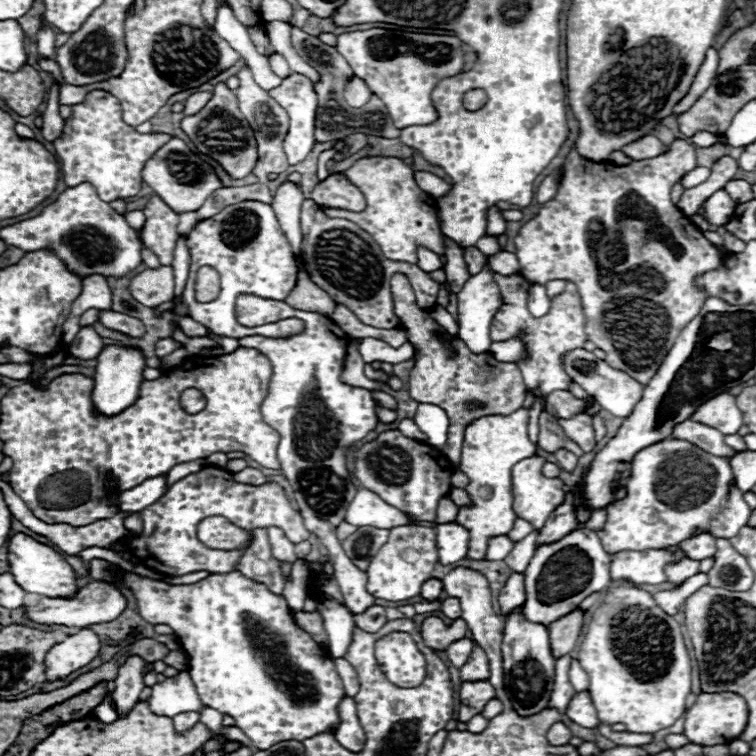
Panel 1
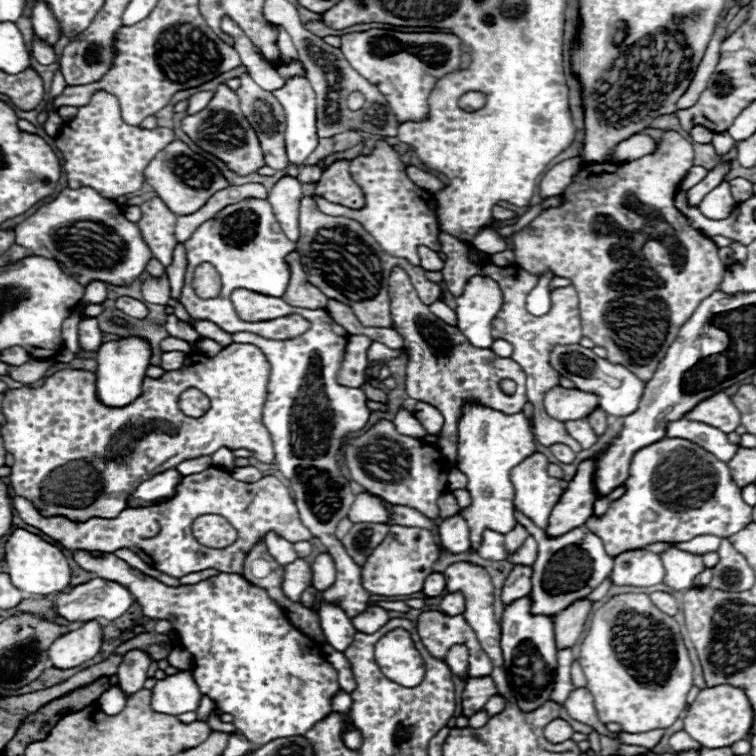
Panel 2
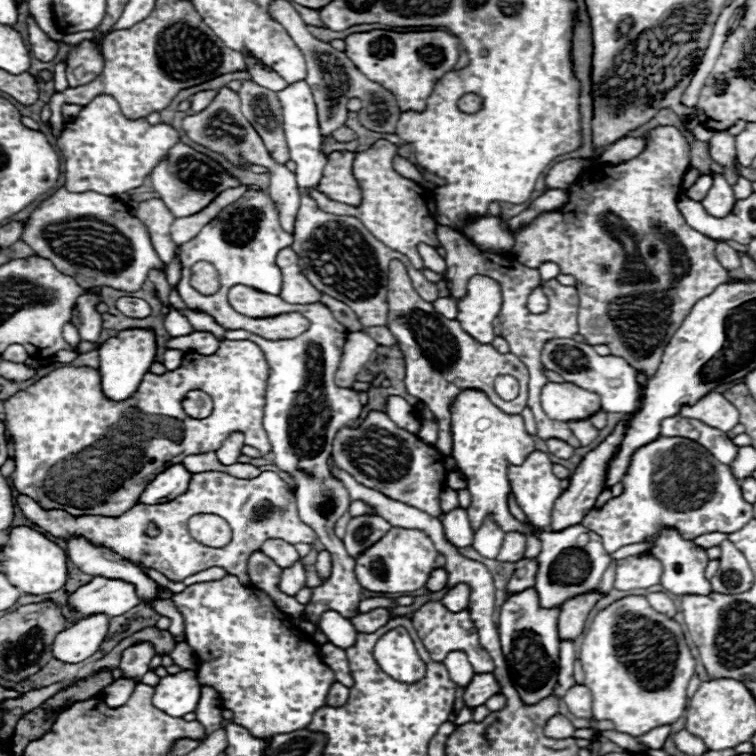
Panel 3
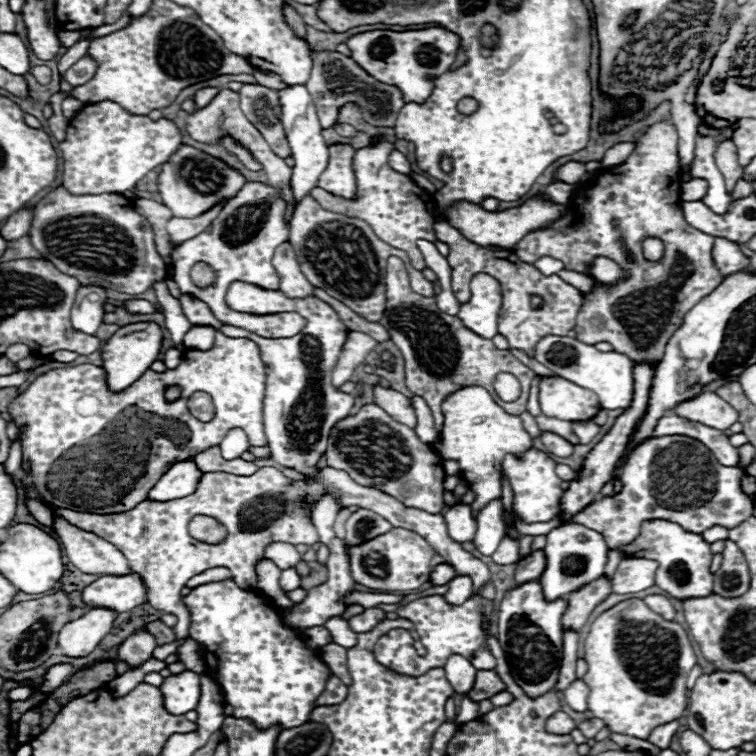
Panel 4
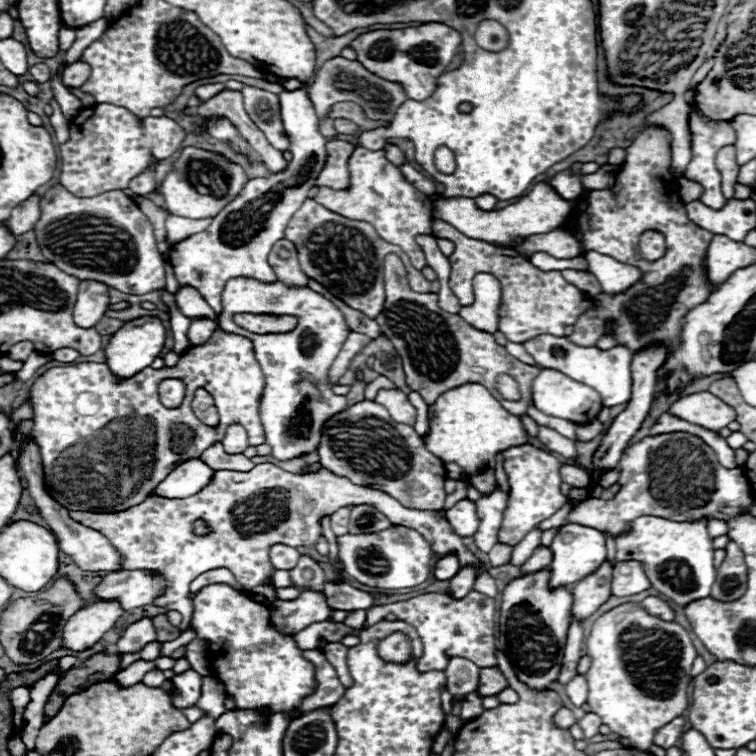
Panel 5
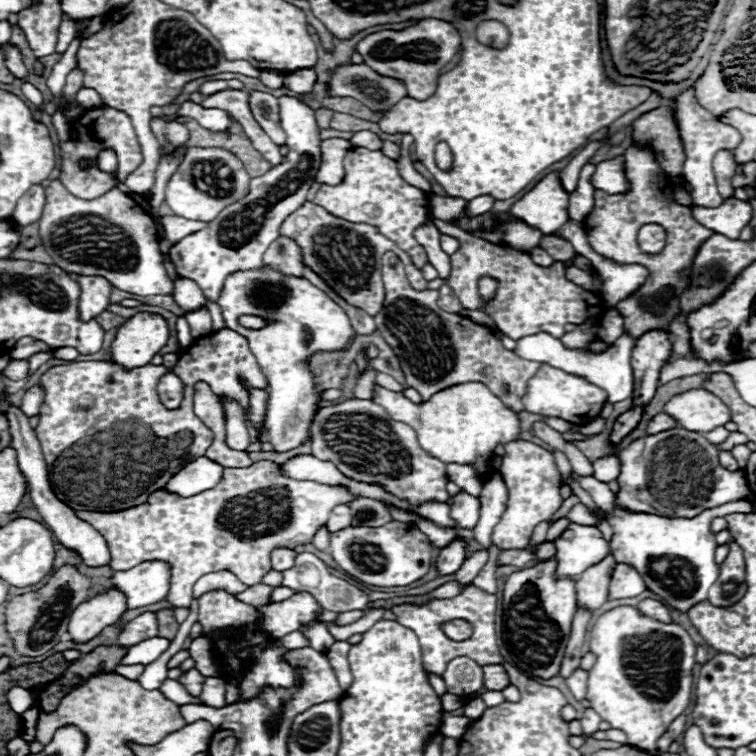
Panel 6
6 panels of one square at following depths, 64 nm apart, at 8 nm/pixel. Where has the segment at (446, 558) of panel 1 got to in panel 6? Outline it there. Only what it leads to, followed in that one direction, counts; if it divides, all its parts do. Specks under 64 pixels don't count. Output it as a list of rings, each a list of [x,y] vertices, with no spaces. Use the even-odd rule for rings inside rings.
[[[464,490],[454,496],[454,504],[450,506],[450,516],[456,522],[456,528],[474,530],[474,526],[478,524],[478,512],[480,512],[478,498],[466,494]]]

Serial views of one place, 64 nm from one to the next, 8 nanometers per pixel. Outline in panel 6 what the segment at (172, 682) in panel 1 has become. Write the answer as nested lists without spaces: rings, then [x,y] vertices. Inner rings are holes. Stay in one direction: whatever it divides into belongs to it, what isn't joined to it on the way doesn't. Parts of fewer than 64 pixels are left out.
[[[192,668],[192,670],[188,670],[188,672],[184,672],[180,678],[178,678],[178,682],[186,688],[186,692],[190,694],[190,696],[200,696],[200,692],[202,692],[202,686],[204,686],[204,676],[196,670],[196,668]]]

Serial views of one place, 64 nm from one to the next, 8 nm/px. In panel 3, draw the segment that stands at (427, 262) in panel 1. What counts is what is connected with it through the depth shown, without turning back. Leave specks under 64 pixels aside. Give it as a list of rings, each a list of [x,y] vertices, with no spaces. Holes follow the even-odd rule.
[[[420,244],[420,246],[418,246],[418,252],[420,252],[422,260],[424,260],[424,268],[428,268],[428,270],[432,270],[432,272],[438,272],[438,274],[444,274],[446,262],[444,262],[444,258],[436,252],[436,248],[426,246],[426,244]]]

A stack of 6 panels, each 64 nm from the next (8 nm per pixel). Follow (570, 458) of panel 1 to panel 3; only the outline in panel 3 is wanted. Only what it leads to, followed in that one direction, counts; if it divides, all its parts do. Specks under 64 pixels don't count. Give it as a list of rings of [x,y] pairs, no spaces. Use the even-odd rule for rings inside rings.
[[[552,440],[552,442],[546,442],[546,444],[548,444],[548,450],[550,450],[554,456],[562,458],[562,460],[568,460],[568,458],[574,454],[572,446],[568,446],[566,442],[556,442],[556,440]]]

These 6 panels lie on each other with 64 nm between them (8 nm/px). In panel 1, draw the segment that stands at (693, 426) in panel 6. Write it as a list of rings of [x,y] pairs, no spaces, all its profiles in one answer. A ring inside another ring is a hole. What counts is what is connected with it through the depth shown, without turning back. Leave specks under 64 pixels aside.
[[[730,392],[718,394],[716,398],[710,398],[708,402],[704,402],[704,406],[700,406],[696,414],[692,414],[692,420],[712,426],[726,436],[736,434],[744,424],[744,416],[736,406],[736,396]]]

